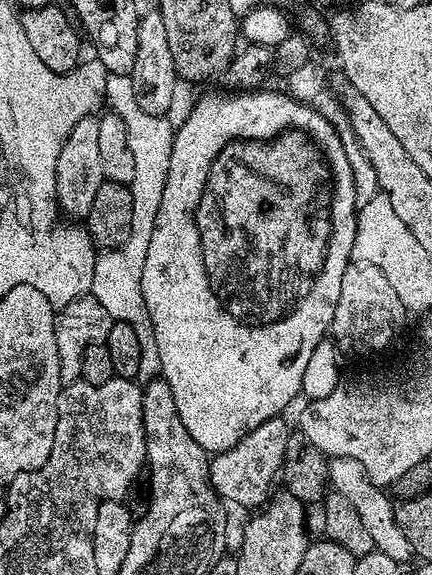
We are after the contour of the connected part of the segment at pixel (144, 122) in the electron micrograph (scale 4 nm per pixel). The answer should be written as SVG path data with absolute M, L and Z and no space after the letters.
M107 74L104 102L113 113L118 114L124 120L124 126L128 128L128 146L132 148L132 160L136 160L134 181L129 183L129 188L132 191L135 207L142 208L142 205L150 197L151 201L156 194L155 187L154 190L150 187L150 178L161 180L166 177L168 172L168 164L172 160L175 123L170 123L166 114L144 112L144 108L140 108L140 104L136 100L133 77L128 74Z

